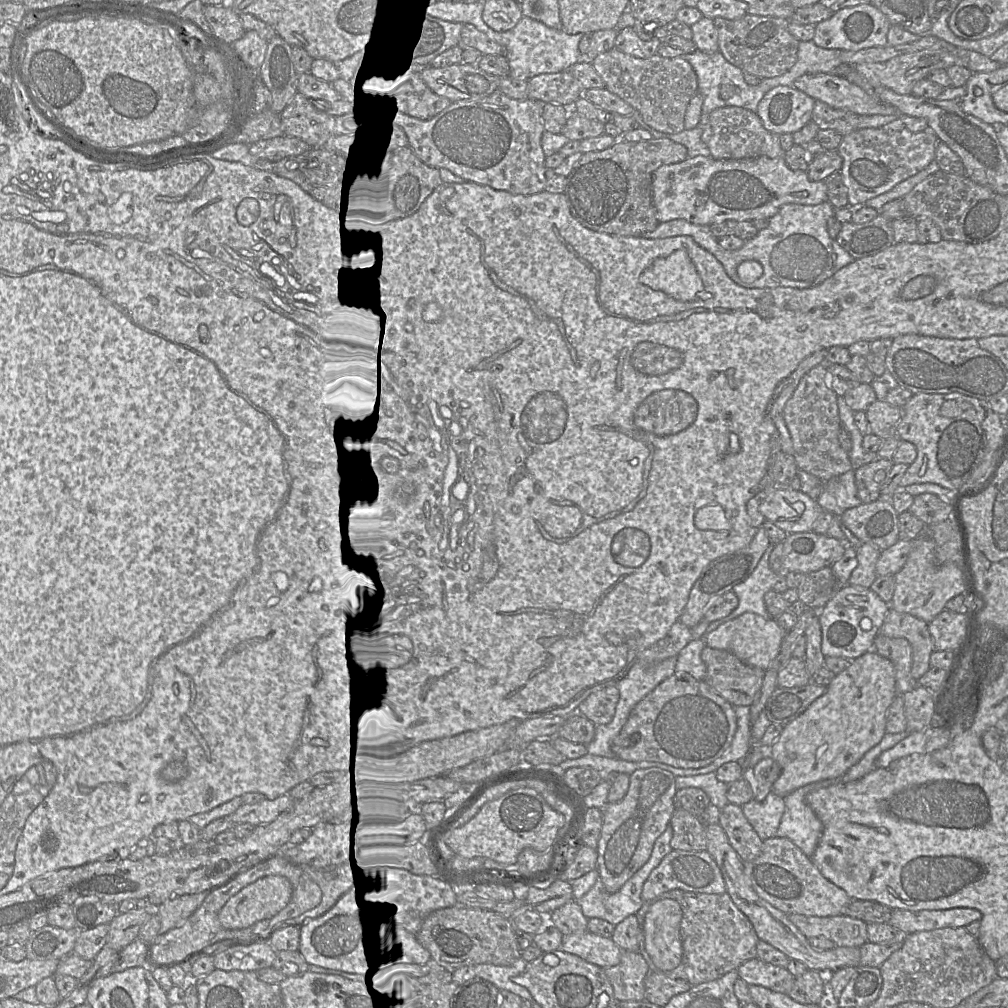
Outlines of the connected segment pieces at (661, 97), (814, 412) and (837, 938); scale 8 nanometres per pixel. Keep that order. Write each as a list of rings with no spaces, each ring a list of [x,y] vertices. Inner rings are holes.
[[[616,47],[599,54],[592,62],[605,88],[631,105],[653,129],[677,134],[685,129],[685,114],[692,97],[698,92],[698,79],[692,66],[681,56],[665,58],[655,54],[638,58]]]
[[[826,364],[815,366],[799,381],[782,415],[789,431],[798,469],[825,482],[852,469],[849,452],[841,446],[839,435],[842,423],[837,404],[838,396],[832,390]]]
[[[789,914],[789,919],[807,938],[823,936],[832,940],[837,947],[860,947],[868,941],[867,923],[846,915],[818,917]]]

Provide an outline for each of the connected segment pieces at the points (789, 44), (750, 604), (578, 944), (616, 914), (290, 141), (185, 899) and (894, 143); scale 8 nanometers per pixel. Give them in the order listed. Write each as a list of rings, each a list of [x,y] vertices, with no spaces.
[[[748,13],[735,20],[714,18],[719,51],[728,62],[743,70],[744,73],[759,78],[781,76],[796,63],[800,42],[789,32],[789,21],[779,17],[757,16]]]
[[[770,543],[751,575],[734,586],[732,591],[738,597],[738,606],[726,617],[710,622],[701,639],[705,641],[707,635],[720,625],[737,618],[745,612],[758,614],[765,619],[773,618],[766,609],[764,596],[772,589],[779,577],[785,575],[785,573],[774,572],[769,566],[774,545],[776,544]]]
[[[588,930],[581,934],[565,935],[560,949],[601,968],[616,966],[622,955],[622,949],[611,938]]]
[[[669,823],[665,831],[655,841],[649,860],[614,893],[606,891],[597,869],[593,869],[583,876],[569,881],[573,889],[573,900],[577,901],[580,905],[585,917],[587,919],[600,918],[616,926],[626,917],[636,915],[644,903],[642,899],[642,889],[645,881],[652,870],[673,850],[670,846],[672,837],[673,829]]]
[[[287,135],[261,140],[248,145],[251,154],[269,161],[279,161],[284,158],[295,157],[311,148],[303,140]]]
[[[207,891],[181,895],[170,898],[158,907],[153,907],[154,914],[160,917],[159,935],[164,935],[183,924],[201,906],[207,895]]]
[[[863,128],[843,137],[837,152],[843,159],[840,173],[847,188],[850,207],[860,207],[866,201],[893,189],[897,184],[925,169],[935,160],[936,144],[939,138],[931,129],[921,132],[886,132],[882,128]]]

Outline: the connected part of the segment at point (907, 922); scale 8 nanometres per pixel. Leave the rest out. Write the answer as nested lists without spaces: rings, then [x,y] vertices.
[[[974,908],[920,911],[892,909],[888,923],[904,934],[912,934],[946,927],[965,927],[973,921],[980,921],[981,917],[982,913]]]

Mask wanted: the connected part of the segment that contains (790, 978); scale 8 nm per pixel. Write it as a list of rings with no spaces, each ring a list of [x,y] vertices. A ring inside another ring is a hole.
[[[758,957],[744,962],[737,968],[739,978],[749,985],[760,985],[775,992],[789,994],[795,982],[795,976],[786,968],[775,966]]]

